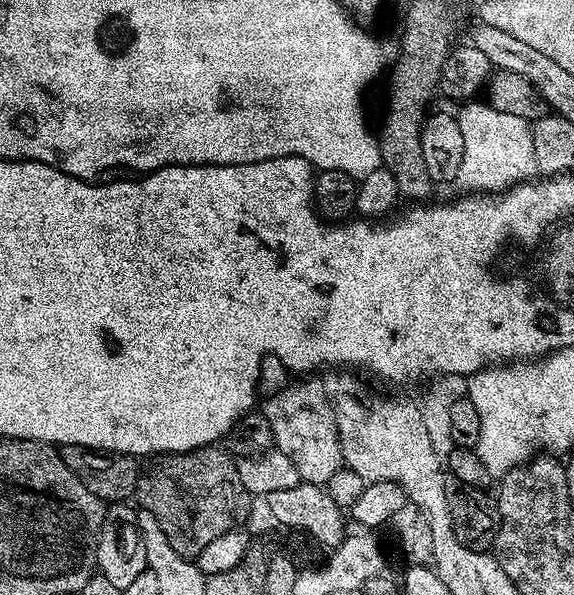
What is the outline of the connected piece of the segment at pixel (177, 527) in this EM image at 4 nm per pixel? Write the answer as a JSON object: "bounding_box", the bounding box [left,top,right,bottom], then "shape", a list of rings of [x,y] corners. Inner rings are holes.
{"bounding_box":[135,445,251,561],"shape":[[[210,445],[194,451],[180,451],[146,458],[138,473],[135,499],[141,502],[140,510],[155,513],[159,529],[163,529],[167,541],[171,541],[171,549],[175,549],[175,553],[179,553],[185,559],[193,561],[203,548],[211,541],[215,541],[215,537],[238,530],[244,524],[241,522],[249,515],[251,494],[240,480],[234,456],[220,446]]]}

